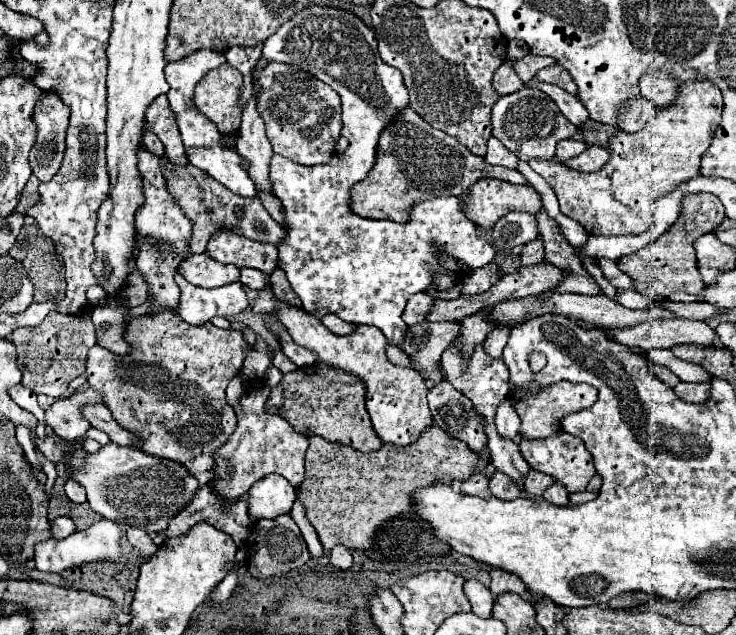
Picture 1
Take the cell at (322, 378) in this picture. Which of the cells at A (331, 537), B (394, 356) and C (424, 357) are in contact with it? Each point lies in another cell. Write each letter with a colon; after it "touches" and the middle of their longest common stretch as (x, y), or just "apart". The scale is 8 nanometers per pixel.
A: touches (345, 444)
B: apart
C: apart

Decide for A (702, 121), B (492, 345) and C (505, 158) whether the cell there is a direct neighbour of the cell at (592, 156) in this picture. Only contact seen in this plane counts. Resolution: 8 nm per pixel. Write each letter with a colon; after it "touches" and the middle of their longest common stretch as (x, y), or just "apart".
A: touches (590, 171)
B: apart
C: apart

